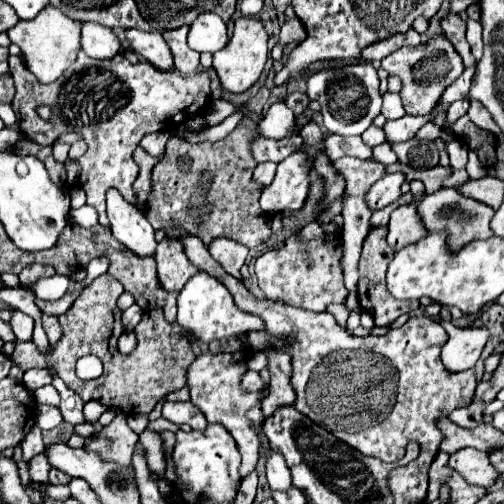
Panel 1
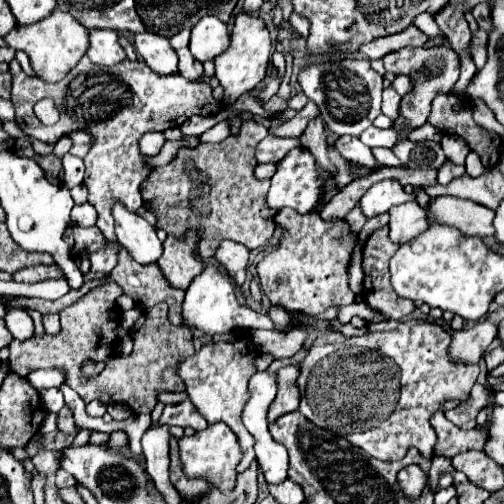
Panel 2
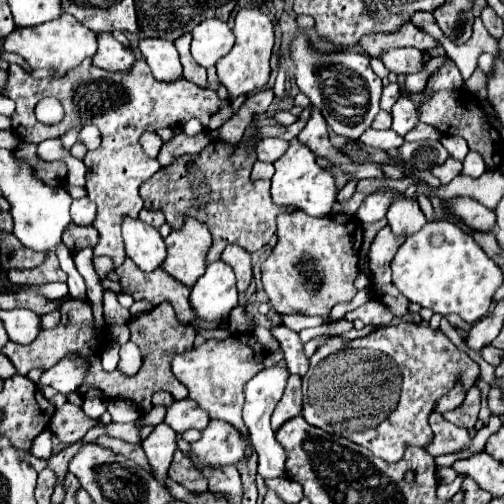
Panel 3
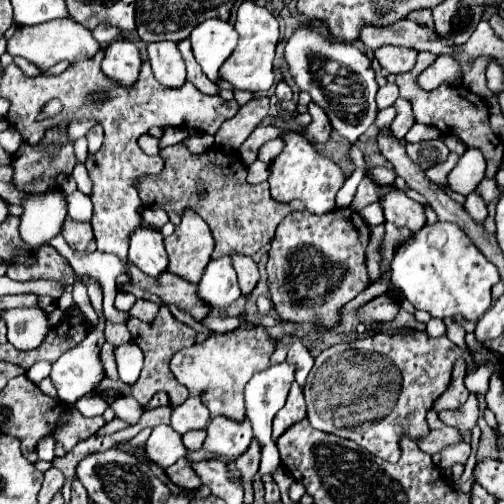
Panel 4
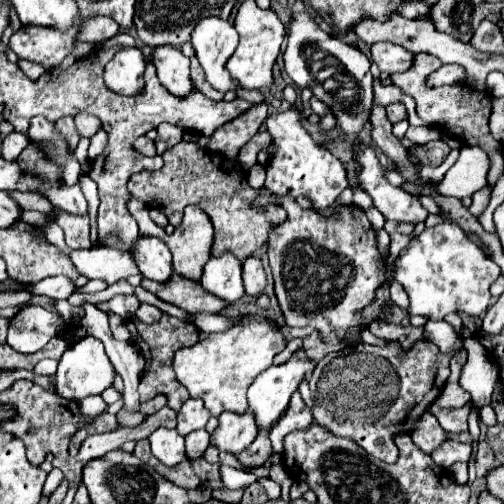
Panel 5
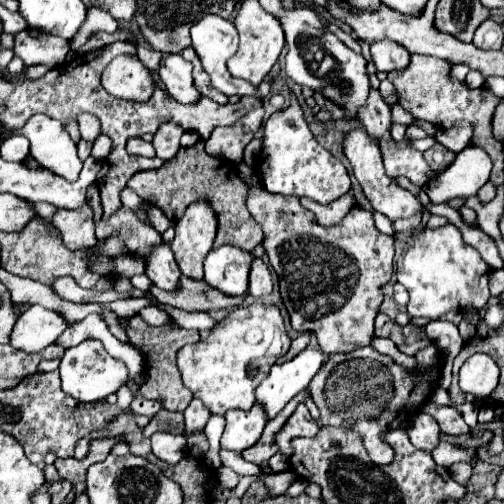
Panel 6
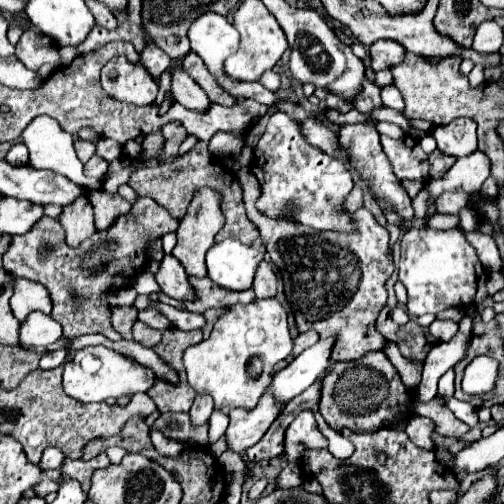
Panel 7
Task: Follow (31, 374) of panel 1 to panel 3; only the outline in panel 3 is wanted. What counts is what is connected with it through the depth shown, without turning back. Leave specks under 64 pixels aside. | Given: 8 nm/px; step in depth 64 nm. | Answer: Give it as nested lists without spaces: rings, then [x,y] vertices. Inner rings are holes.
[[[70,354],[62,362],[52,366],[50,370],[46,370],[36,384],[38,384],[38,388],[52,386],[54,390],[68,394],[68,392],[76,392],[76,388],[82,384],[84,372],[86,372],[86,362],[80,356]]]

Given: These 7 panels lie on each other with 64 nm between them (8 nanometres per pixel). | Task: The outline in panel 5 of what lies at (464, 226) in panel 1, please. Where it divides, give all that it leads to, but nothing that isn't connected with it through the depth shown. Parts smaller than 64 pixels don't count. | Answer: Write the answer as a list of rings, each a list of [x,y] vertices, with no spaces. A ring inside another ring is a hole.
[[[482,188],[482,190],[478,190],[476,194],[472,194],[472,204],[470,204],[472,216],[478,218],[478,216],[486,210],[488,202],[490,202],[490,188]]]

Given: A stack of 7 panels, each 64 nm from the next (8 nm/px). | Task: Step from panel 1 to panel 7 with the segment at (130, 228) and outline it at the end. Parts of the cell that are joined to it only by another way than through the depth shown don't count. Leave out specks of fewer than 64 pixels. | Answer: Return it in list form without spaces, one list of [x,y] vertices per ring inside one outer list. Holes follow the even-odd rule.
[[[164,254],[158,272],[154,274],[156,282],[160,284],[160,290],[176,300],[194,300],[194,292],[188,284],[188,276],[182,268],[182,264],[172,256]]]

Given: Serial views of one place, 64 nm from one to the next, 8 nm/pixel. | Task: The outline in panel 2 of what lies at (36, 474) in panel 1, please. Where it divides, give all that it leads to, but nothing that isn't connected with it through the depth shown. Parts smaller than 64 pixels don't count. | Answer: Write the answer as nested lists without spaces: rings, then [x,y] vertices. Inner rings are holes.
[[[44,448],[44,450],[40,450],[40,452],[32,458],[32,462],[34,462],[36,472],[38,472],[40,476],[48,478],[48,476],[54,476],[54,474],[56,474],[56,470],[58,470],[58,458],[60,458],[60,452]]]

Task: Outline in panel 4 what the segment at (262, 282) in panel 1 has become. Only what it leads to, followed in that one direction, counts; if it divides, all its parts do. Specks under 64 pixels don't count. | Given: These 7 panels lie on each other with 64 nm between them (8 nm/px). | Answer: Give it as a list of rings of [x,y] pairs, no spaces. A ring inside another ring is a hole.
[[[336,208],[328,214],[316,216],[306,210],[290,212],[276,228],[276,236],[272,240],[272,248],[268,252],[268,288],[272,296],[272,304],[280,318],[292,322],[314,322],[318,326],[334,326],[340,318],[338,308],[352,300],[358,292],[362,292],[370,280],[364,264],[364,250],[370,238],[368,224],[350,208]]]

